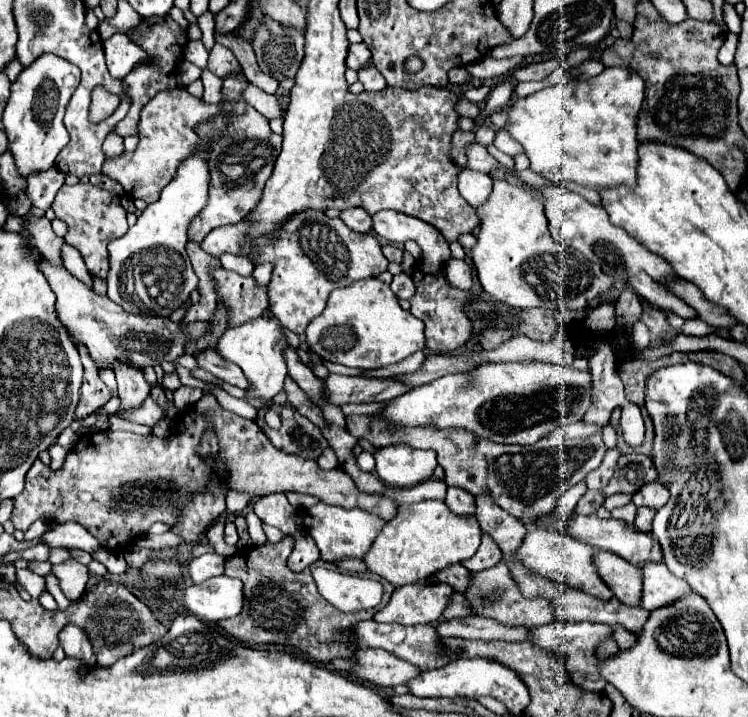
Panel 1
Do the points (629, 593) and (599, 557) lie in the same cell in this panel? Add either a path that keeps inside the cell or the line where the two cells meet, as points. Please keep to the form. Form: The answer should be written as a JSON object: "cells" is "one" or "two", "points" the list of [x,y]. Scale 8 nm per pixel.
{"cells":"one","points":[[623,572]]}

